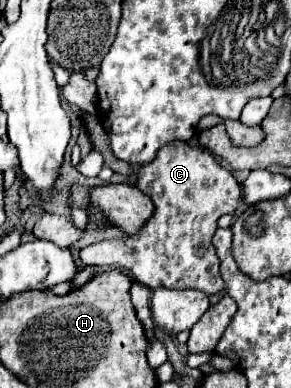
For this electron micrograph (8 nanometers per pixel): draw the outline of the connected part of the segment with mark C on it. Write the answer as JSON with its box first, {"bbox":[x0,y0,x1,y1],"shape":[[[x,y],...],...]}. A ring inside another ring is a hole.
{"bbox":[81,140,241,294],"shape":[[[175,140],[161,148],[155,160],[137,170],[135,186],[153,200],[153,216],[133,236],[101,240],[83,248],[81,262],[121,270],[149,288],[193,288],[205,294],[223,290],[219,258],[211,238],[217,230],[217,218],[233,214],[241,202],[241,184],[233,174],[217,164],[205,148]]]}

